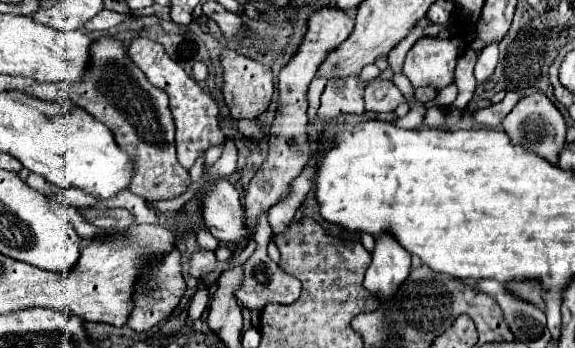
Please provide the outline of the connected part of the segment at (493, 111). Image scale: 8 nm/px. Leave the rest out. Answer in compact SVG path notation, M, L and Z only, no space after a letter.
M508 91L506 97L500 101L500 103L494 103L490 107L484 107L484 109L478 109L472 113L472 119L474 123L478 125L484 125L484 127L498 127L500 125L500 119L520 101L522 93L518 91Z

